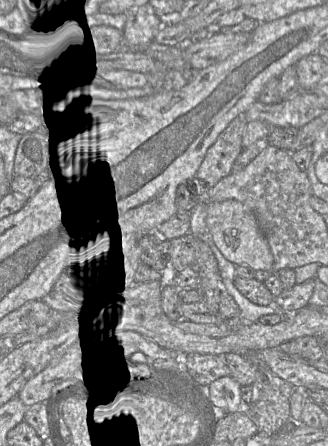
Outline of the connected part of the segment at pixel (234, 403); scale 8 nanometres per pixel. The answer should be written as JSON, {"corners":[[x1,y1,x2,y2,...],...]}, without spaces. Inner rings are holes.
{"corners":[[226,376,213,381,206,392,220,414,228,414,243,410,240,389,241,386,231,376]]}

